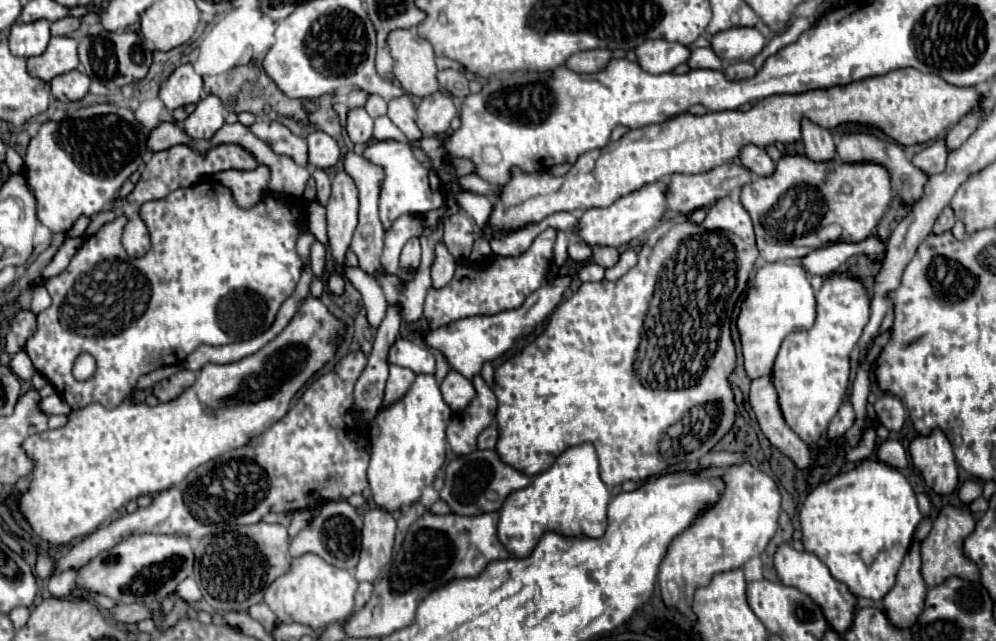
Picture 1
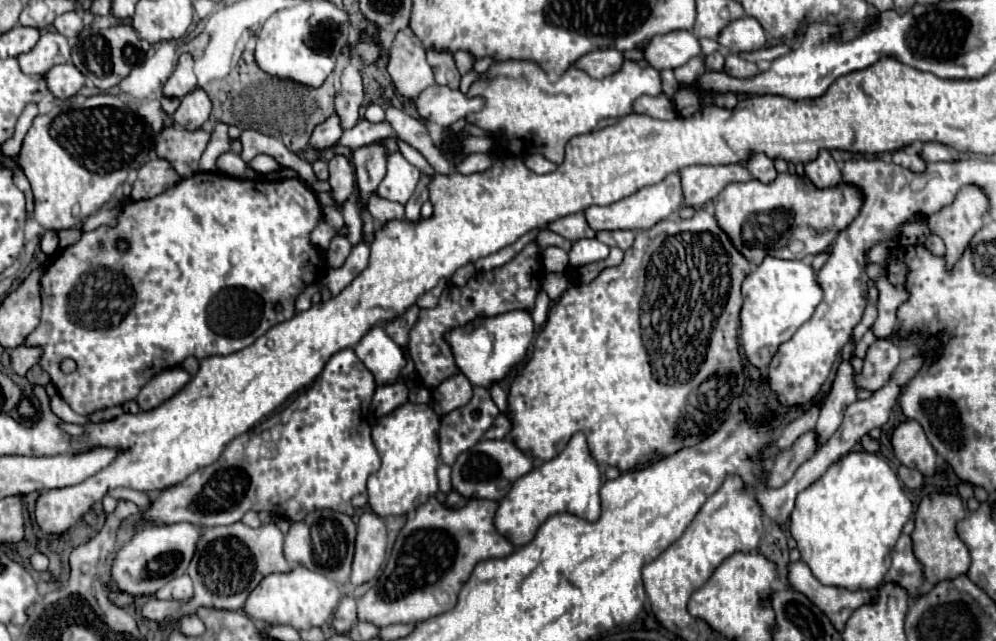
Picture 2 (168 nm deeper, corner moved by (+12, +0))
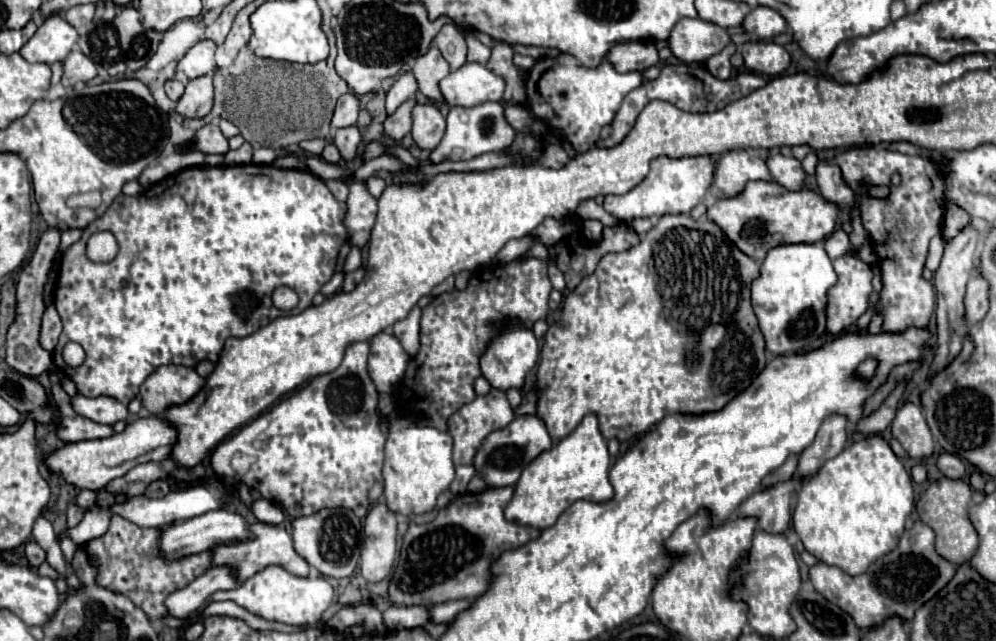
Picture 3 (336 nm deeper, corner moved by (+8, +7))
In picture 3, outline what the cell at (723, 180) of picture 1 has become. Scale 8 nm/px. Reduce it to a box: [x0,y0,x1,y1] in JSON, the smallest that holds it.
[711,150,773,198]

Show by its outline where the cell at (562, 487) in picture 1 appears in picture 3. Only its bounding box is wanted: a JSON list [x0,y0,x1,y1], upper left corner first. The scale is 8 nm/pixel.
[505,414,613,530]

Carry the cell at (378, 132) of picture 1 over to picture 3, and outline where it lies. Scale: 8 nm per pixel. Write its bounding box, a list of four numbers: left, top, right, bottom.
[299,138,327,156]

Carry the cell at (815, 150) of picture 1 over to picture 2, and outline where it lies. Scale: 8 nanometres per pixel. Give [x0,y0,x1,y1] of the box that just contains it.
[805,149,841,187]

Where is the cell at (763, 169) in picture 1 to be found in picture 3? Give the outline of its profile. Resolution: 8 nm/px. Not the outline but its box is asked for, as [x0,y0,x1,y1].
[767,154,805,190]

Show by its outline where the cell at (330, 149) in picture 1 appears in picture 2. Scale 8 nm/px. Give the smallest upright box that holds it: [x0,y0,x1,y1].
[309,115,343,153]

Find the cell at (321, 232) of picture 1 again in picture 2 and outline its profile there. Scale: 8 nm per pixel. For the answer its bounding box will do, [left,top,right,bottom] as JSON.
[355,325,407,385]

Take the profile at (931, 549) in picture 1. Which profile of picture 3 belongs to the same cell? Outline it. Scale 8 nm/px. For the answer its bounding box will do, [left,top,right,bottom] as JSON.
[917,478,979,564]

